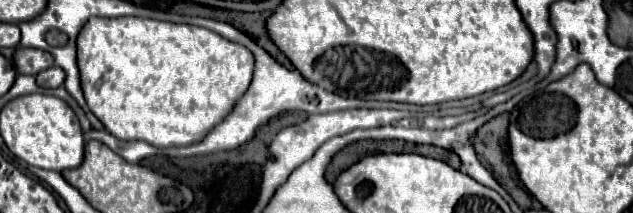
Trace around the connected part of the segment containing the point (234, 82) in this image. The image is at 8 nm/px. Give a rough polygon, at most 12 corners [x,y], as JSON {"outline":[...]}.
{"outline":[[90,18],[88,108],[118,140],[200,142],[254,54],[212,30]]}

